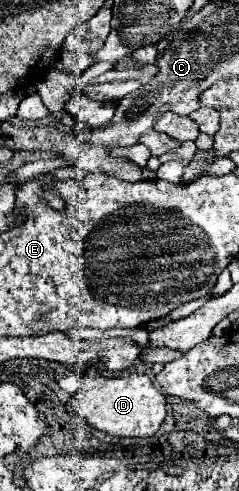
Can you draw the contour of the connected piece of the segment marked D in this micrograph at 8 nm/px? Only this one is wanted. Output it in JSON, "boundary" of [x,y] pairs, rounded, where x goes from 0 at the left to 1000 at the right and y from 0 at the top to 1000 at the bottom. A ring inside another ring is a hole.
{"boundary":[[[377,747],[351,756],[335,792],[293,821],[368,866],[469,890],[636,890],[695,849],[695,809],[644,788],[628,768],[586,760],[452,772],[410,752]]]}

